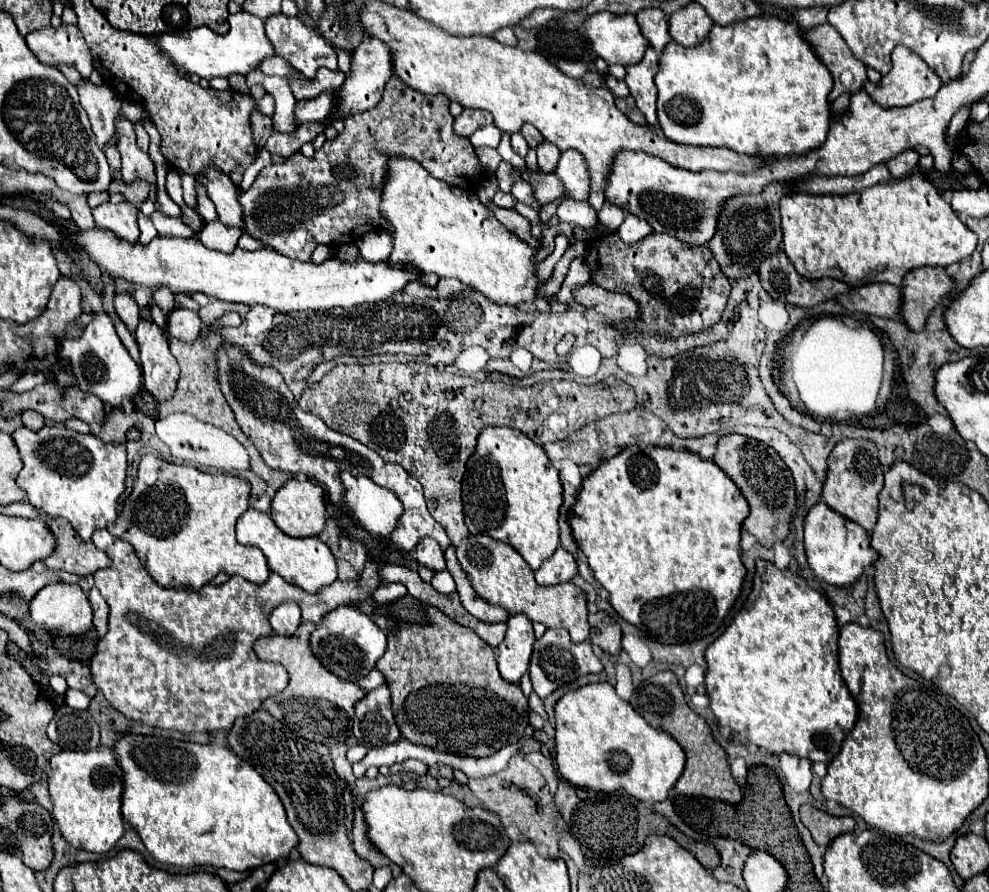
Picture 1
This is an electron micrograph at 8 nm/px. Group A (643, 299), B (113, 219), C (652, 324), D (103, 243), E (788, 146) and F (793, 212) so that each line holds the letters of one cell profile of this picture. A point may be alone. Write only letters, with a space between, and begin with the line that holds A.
A C
B
D
E
F

